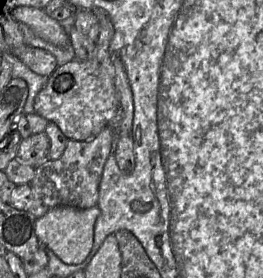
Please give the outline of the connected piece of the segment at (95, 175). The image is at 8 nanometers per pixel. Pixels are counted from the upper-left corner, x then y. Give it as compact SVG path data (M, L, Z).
M113 126L105 127L91 140L68 140L65 151L59 159L48 158L35 167L35 176L30 183L31 201L26 212L39 218L58 206L77 208L96 206L104 166L110 153L114 152L115 130Z

